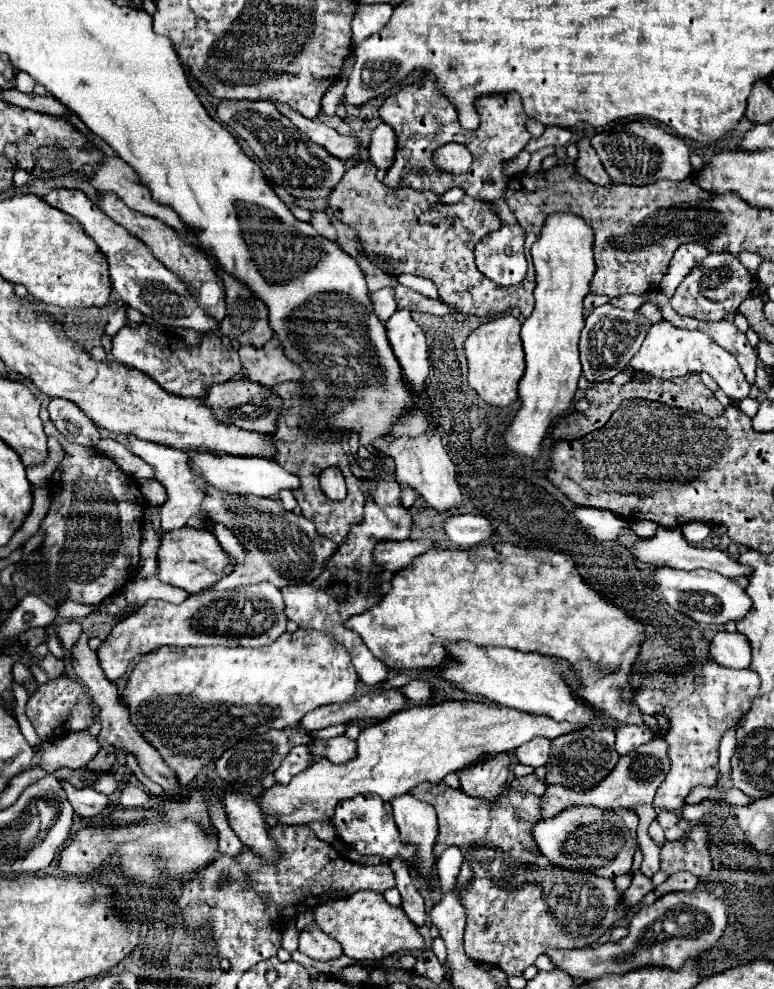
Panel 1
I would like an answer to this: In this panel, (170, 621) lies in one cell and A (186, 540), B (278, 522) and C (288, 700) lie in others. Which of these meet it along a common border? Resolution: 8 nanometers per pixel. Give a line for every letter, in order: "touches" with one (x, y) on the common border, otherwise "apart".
A: touches (201, 591)
B: touches (251, 584)
C: touches (215, 645)

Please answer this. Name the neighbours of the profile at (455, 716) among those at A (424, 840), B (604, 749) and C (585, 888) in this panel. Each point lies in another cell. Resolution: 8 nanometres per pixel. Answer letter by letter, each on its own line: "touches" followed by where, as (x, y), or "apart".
A: touches (399, 795)
B: touches (566, 733)
C: touches (425, 781)

